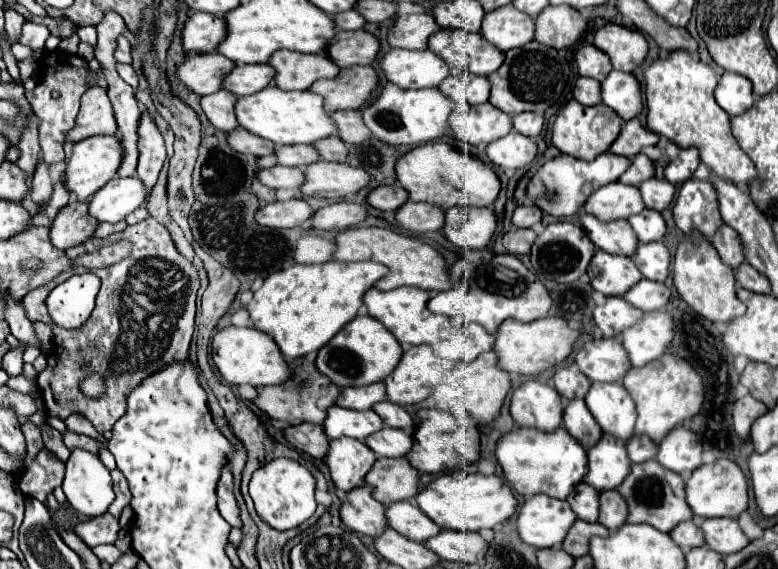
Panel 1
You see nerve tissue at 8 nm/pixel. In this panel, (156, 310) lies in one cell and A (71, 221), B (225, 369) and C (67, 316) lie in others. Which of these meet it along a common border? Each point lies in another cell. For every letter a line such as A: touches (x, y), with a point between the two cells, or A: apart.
A: touches (78, 244)
B: apart
C: touches (91, 311)

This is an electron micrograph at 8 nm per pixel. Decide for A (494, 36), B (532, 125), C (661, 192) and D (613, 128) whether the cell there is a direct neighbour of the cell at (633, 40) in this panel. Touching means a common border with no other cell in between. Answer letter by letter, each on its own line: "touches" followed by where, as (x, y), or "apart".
A: apart
B: apart
C: apart
D: apart

